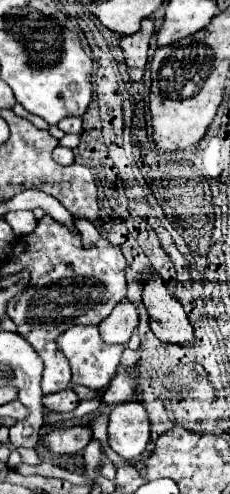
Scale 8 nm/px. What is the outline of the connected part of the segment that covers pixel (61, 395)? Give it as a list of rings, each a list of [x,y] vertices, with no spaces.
[[[66,388],[64,392],[56,392],[52,396],[44,396],[44,406],[50,412],[72,412],[78,406],[78,396],[72,388]]]

